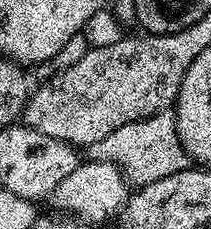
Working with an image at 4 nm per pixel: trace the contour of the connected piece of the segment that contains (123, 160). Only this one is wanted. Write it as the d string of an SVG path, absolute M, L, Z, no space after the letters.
M161 112L114 129L90 148L90 154L97 161L112 162L120 167L125 179L137 187L162 180L162 176L174 176L174 172L187 170L190 166L186 148L182 148L182 140L178 136L176 116L172 112Z

